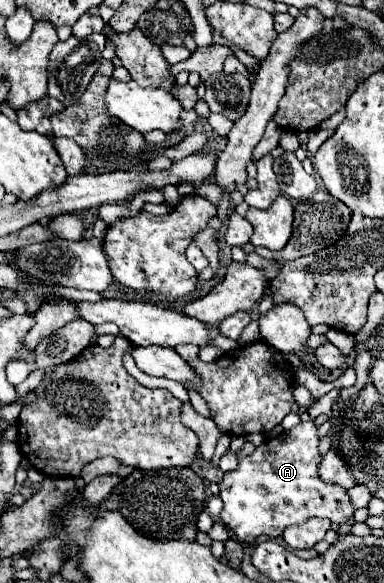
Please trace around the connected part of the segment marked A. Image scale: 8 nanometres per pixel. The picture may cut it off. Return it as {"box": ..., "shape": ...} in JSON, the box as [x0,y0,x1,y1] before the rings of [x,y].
{"box":[219,422,353,544],"shape":[[[301,422],[291,430],[265,440],[251,456],[241,458],[237,470],[227,472],[219,482],[223,524],[235,532],[239,542],[253,544],[261,534],[277,538],[287,526],[301,524],[315,516],[327,518],[333,524],[347,522],[353,518],[347,490],[319,480],[319,460],[319,438],[313,422]]]}

